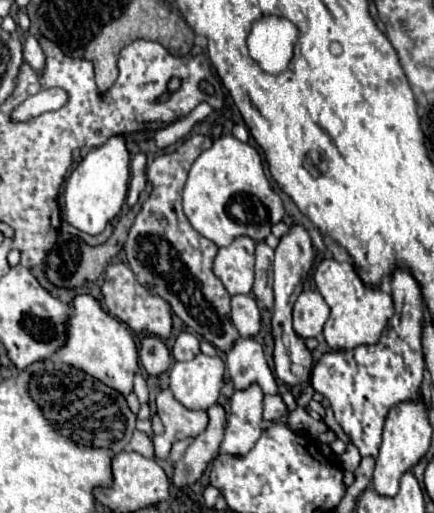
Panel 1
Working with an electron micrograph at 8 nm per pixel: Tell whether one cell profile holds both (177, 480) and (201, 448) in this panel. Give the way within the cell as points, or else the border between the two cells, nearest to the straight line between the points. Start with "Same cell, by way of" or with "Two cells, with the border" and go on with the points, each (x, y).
Same cell, by way of (189, 464)

